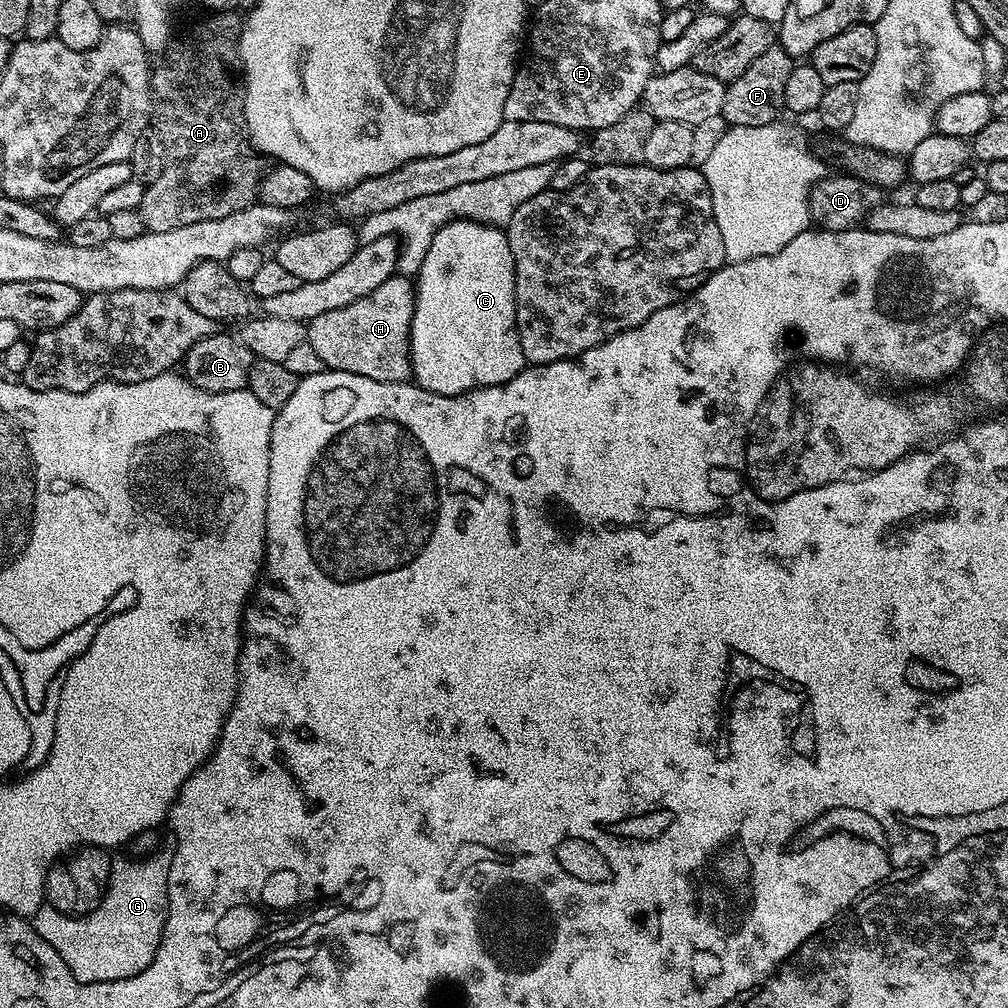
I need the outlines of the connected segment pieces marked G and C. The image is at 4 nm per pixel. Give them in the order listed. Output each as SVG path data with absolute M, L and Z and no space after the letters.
M156 856L156 860L148 860L148 864L120 864L116 868L116 880L112 880L112 892L108 892L108 900L104 900L104 908L92 916L92 920L73 920L59 913L57 907L45 906L37 910L31 917L32 929L36 931L66 962L66 966L74 974L74 978L83 984L109 984L115 980L134 978L154 962L154 954L160 945L160 939L168 917L168 879L170 878L170 862L168 856Z
M451 220L434 234L434 238L430 242L430 250L426 254L419 272L414 277L414 287L416 289L416 305L414 306L414 318L408 346L412 354L412 376L420 387L434 394L460 396L463 392L472 391L473 388L489 388L510 382L510 378L514 378L524 369L526 361L522 354L520 337L516 335L516 267L507 231L491 224L479 224L473 220Z

